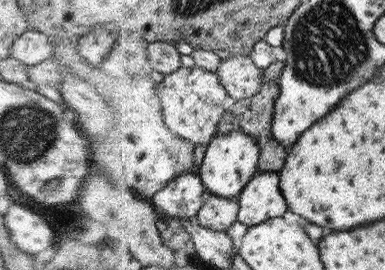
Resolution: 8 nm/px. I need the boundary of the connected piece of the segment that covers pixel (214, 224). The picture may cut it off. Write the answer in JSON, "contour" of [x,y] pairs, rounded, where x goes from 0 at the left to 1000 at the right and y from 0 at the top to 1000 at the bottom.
{"contour":[[[543,722],[512,807],[525,837],[564,856],[590,856],[610,822],[621,822],[623,785],[626,748],[618,733]]]}

